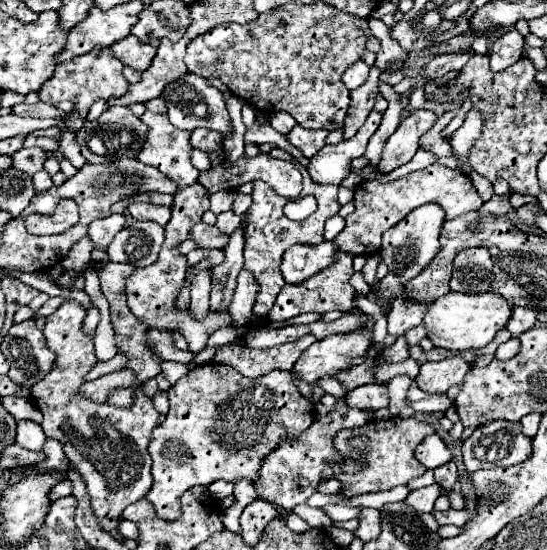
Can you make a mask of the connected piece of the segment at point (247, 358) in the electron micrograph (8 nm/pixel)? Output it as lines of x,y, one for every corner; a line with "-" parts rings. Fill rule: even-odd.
306,334
290,344
280,344
264,350
248,348
242,344
226,344
220,346
212,358
216,364
228,364
234,366
242,376
258,378
272,370
292,370
294,362
300,358
304,350
308,350
310,344
316,342
314,334

